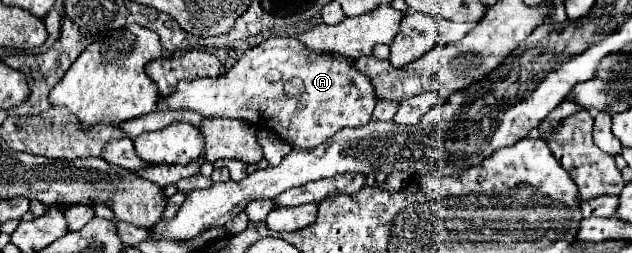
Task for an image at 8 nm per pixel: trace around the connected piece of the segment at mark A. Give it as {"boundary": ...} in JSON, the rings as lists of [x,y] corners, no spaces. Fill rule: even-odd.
{"boundary":[[[272,36],[258,46],[248,48],[238,62],[220,74],[220,78],[202,78],[190,84],[178,84],[174,96],[162,98],[158,110],[196,110],[204,116],[224,116],[244,120],[256,128],[266,128],[276,132],[278,136],[286,138],[292,148],[314,148],[322,144],[334,132],[346,126],[364,126],[372,120],[374,106],[378,96],[374,92],[374,84],[354,66],[354,60],[346,56],[332,56],[332,54],[318,54],[308,50],[296,36]]]}

